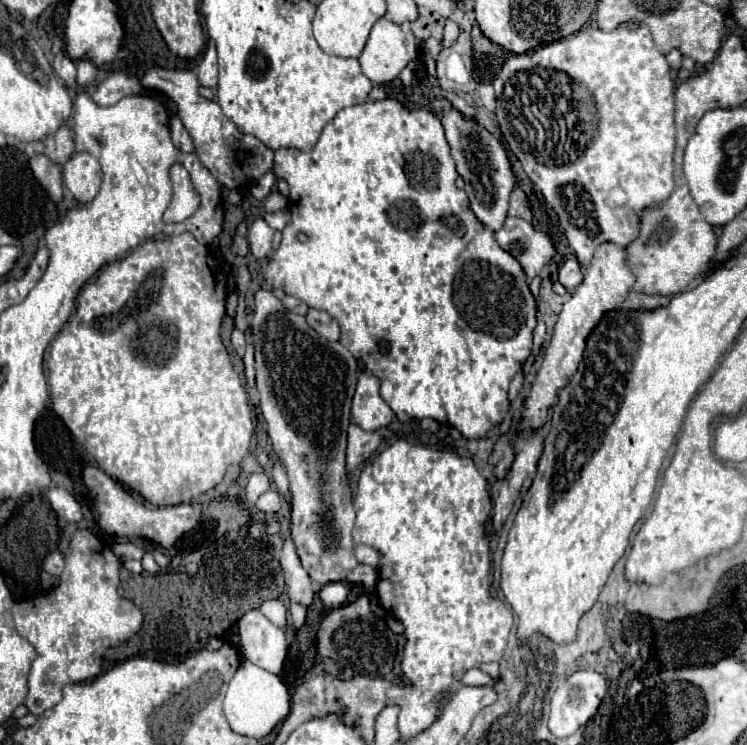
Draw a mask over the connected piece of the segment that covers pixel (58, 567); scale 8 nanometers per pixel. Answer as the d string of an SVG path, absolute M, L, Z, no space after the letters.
M62 551L49 553L44 561L44 569L46 569L50 575L60 577L62 571L64 571L64 553L62 553Z

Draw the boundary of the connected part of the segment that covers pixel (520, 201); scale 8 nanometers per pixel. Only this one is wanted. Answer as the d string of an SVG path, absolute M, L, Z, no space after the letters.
M516 187L510 195L510 211L508 211L510 217L522 217L522 219L532 219L532 213L530 213L530 205L528 205L528 199L524 195L524 191L520 187Z

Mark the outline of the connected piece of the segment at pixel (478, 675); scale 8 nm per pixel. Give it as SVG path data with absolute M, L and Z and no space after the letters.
M470 669L468 673L458 673L456 679L462 681L464 685L492 685L494 683L494 679L480 669Z

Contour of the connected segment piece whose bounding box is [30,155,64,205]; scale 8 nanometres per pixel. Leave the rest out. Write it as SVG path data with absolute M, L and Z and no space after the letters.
M36 155L30 159L30 167L38 183L46 189L52 203L60 205L64 201L64 185L62 185L62 169L48 161L46 155Z

